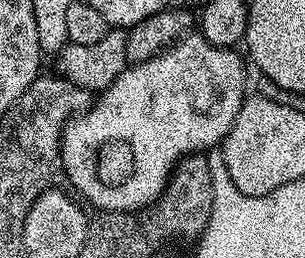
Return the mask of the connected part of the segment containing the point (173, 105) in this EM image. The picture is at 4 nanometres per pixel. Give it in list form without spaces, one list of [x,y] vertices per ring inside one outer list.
[[[189,32],[178,41],[173,42],[168,49],[163,50],[161,54],[156,54],[150,60],[137,62],[129,65],[121,74],[116,77],[115,82],[111,82],[106,89],[99,91],[100,98],[91,103],[88,109],[82,114],[76,115],[67,126],[64,127],[64,133],[60,136],[60,155],[64,165],[64,177],[67,185],[73,186],[81,194],[83,201],[96,210],[107,210],[109,212],[131,212],[142,210],[149,206],[151,202],[156,202],[160,194],[168,187],[168,179],[172,176],[172,171],[176,169],[181,160],[193,154],[207,152],[213,148],[219,147],[224,138],[231,130],[235,117],[238,116],[239,109],[246,97],[244,90],[244,62],[245,59],[236,55],[235,49],[227,46],[215,46],[210,44],[199,32]]]

